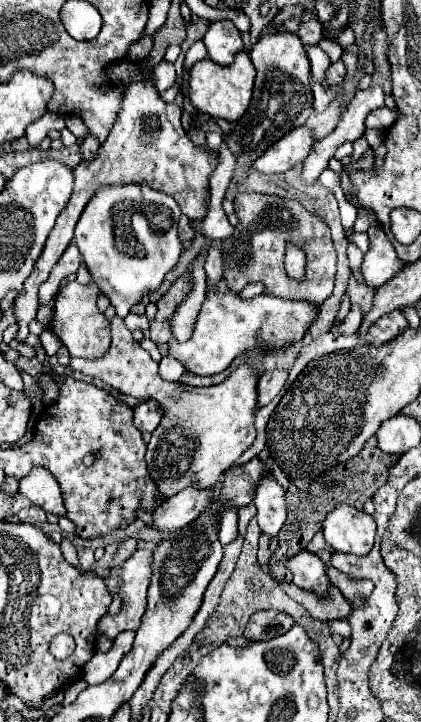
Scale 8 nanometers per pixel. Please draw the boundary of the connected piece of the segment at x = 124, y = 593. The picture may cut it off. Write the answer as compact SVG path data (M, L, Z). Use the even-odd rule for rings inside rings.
M135 550L131 554L131 558L127 558L121 568L115 568L111 570L111 576L105 578L105 584L107 584L107 592L111 592L111 596L119 594L121 596L121 610L119 614L105 614L99 624L97 624L97 630L91 634L89 642L95 646L97 640L101 636L109 638L109 640L115 640L119 632L125 632L125 630L139 630L139 624L141 624L141 618L143 618L143 612L147 610L147 588L149 588L149 578L151 578L151 550Z

